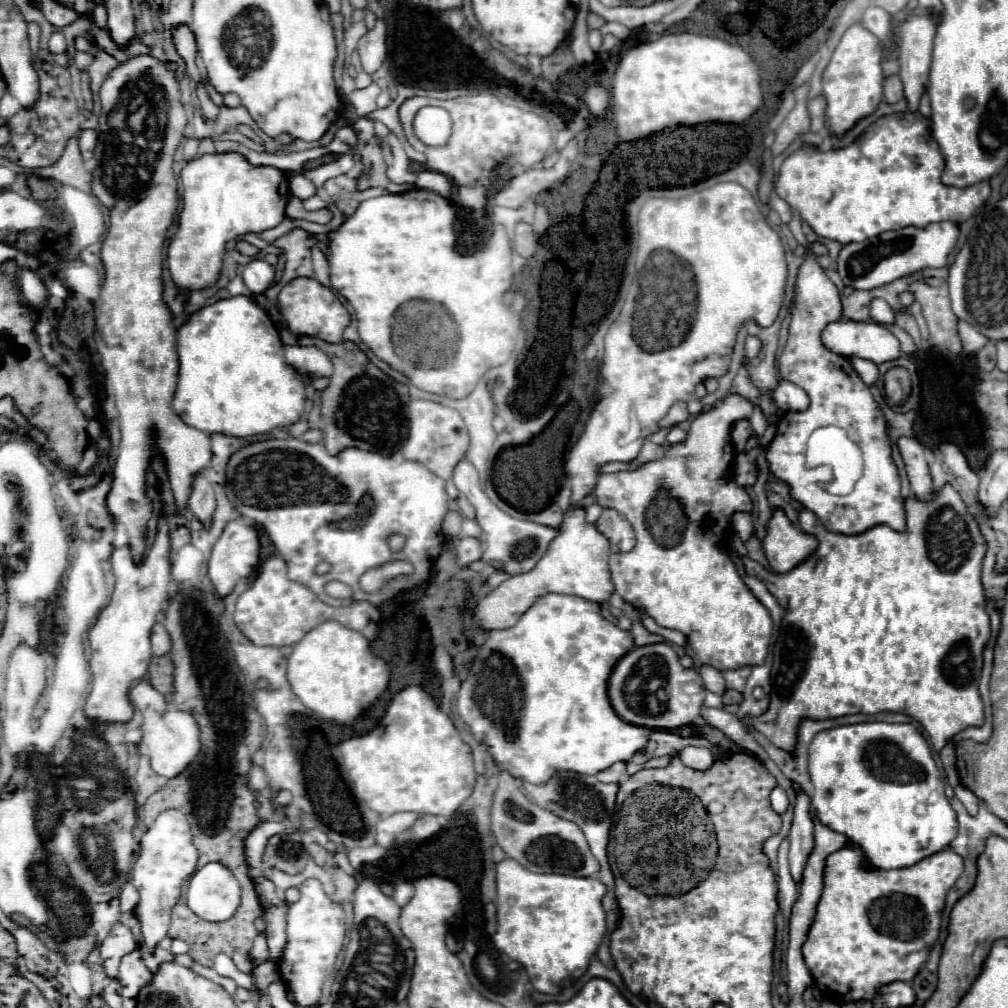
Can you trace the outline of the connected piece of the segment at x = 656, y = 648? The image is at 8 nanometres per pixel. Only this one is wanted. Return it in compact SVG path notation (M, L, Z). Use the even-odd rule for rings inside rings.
M659 642L627 652L609 676L609 700L613 710L629 724L653 730L677 730L697 724L705 702L705 688L695 668L683 668L671 644Z

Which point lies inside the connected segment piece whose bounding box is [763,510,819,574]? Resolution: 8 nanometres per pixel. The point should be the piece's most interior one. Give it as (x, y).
(785, 547)

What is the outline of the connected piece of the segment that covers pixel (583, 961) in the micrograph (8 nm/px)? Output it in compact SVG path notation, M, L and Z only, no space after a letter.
M505 858L497 864L497 932L493 936L493 944L525 968L537 992L559 994L563 984L577 980L587 972L589 962L605 936L607 920L601 902L605 892L607 888L599 882L599 878L537 874L523 868L517 860Z

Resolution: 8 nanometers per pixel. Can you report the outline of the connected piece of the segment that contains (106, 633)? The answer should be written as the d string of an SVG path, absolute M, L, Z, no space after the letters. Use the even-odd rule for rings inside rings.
M165 516L159 520L159 536L155 538L149 554L141 560L141 564L133 564L129 546L117 548L113 552L113 574L115 574L115 590L109 606L99 614L97 624L89 632L91 644L91 674L93 688L85 704L85 716L89 720L97 720L103 724L131 722L133 706L129 702L129 688L135 680L145 676L149 660L151 660L151 642L149 634L153 624L157 622L157 614L163 604L169 600L167 584L171 582L169 572L169 528L165 524Z

